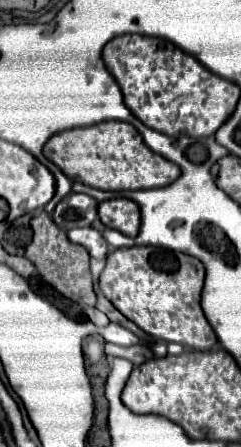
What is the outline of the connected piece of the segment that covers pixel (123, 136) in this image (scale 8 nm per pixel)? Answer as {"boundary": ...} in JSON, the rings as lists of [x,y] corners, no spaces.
{"boundary":[[[103,121],[91,127],[61,131],[45,143],[43,155],[53,161],[71,181],[79,181],[103,191],[163,187],[171,185],[181,175],[181,169],[175,163],[153,153],[143,143],[137,129],[123,121]]]}

